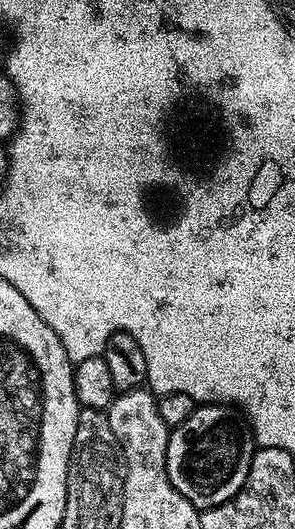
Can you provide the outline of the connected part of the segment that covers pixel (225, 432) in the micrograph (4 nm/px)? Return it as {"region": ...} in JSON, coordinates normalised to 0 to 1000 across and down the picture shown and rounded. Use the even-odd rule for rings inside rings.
{"region":[[[681,762],[620,800],[583,805],[566,837],[566,898],[671,966],[753,955],[824,921],[864,854],[858,813],[773,762]]]}

